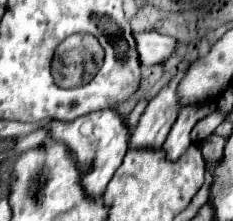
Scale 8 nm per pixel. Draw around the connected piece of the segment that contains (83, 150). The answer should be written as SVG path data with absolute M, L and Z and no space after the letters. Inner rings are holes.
M109 109L109 111L89 113L89 115L77 117L73 121L55 119L51 123L47 123L45 129L47 129L49 139L59 139L61 143L65 143L73 151L77 167L81 169L81 187L85 189L85 193L89 197L93 197L95 201L101 199L107 183L111 181L113 173L121 165L121 161L129 149L125 121L117 115L117 111Z

